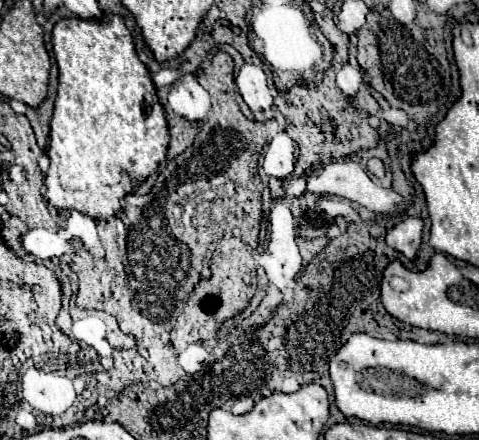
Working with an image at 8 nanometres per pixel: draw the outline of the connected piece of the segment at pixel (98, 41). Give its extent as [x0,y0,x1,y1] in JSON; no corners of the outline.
[45,16,169,222]

